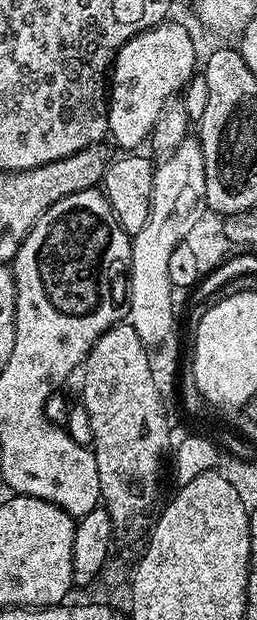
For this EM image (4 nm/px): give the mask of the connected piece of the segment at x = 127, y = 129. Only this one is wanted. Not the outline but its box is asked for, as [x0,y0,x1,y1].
[108,19,198,151]

